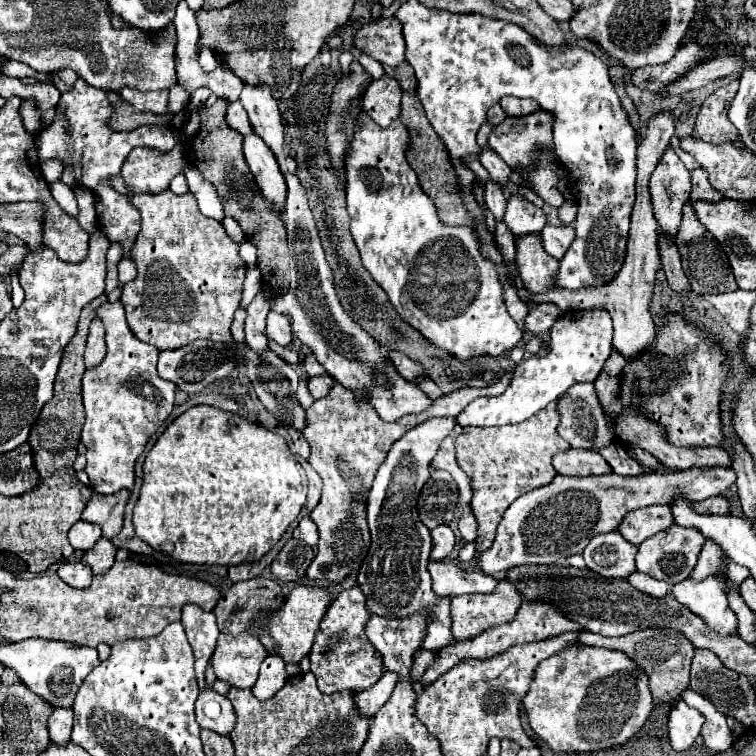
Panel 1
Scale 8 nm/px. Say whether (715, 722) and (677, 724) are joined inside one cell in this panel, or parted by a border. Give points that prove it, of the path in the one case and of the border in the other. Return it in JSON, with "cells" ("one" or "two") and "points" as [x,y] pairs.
{"cells":"two","points":[[681,697],[688,706],[694,707],[704,715],[705,722],[700,732],[700,738]]}

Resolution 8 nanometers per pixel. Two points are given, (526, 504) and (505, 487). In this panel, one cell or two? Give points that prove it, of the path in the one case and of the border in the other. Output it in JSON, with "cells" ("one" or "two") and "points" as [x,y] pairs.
{"cells":"two","points":[[491,546],[498,524],[502,520],[504,512],[512,505],[512,502],[517,500],[522,494],[527,494],[530,490],[550,485],[557,475]]}

